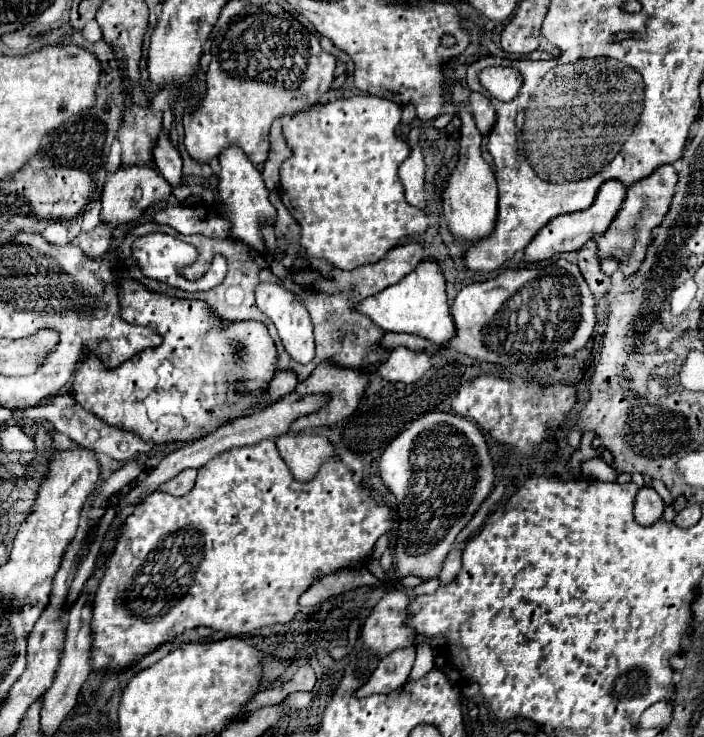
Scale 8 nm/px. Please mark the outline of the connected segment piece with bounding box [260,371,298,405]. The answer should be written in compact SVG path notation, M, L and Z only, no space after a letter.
M278 371L276 379L270 381L270 389L264 395L264 401L260 401L260 403L266 405L266 403L272 403L272 401L276 401L276 399L292 393L294 387L296 387L296 383L298 383L298 375L294 371L292 373L290 371Z

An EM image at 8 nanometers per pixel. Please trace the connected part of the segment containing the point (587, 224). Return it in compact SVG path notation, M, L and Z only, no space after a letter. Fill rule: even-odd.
M610 179L604 181L596 193L594 203L584 209L584 211L576 211L570 215L560 215L556 219L552 219L548 225L544 225L544 229L540 229L540 233L536 233L536 237L530 241L530 245L526 247L526 263L540 263L550 259L554 253L564 253L564 251L578 251L588 239L592 239L596 233L602 233L612 219L616 217L616 213L620 211L620 205L626 197L626 185Z

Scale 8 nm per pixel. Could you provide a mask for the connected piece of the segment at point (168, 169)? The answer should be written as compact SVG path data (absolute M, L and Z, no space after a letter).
M160 133L158 143L154 147L154 161L156 161L158 171L166 177L166 181L172 187L182 187L184 185L180 153L174 149L174 145L168 139L168 135L164 135L164 133Z

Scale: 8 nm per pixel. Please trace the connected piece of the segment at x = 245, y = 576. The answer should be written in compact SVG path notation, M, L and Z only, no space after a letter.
M264 439L250 447L234 447L230 451L224 451L216 455L208 465L198 469L196 485L190 493L184 497L172 497L164 491L154 491L140 503L134 513L124 521L122 535L116 543L116 549L110 557L110 563L106 567L106 575L98 585L98 593L94 599L94 619L92 619L92 631L94 631L94 655L92 655L92 667L94 669L124 669L136 661L138 655L146 655L148 651L156 649L160 643L170 641L168 637L180 635L184 629L194 629L198 625L210 627L212 631L224 631L226 635L244 635L252 633L264 625L272 623L288 623L298 611L298 597L314 583L316 571L322 575L330 575L350 563L356 563L358 559L364 559L368 551L374 547L374 543L390 529L390 509L386 505L376 503L362 485L356 485L352 479L352 471L338 459L328 461L322 465L318 475L308 483L298 483L290 469L286 467L284 459L280 457L274 441Z

